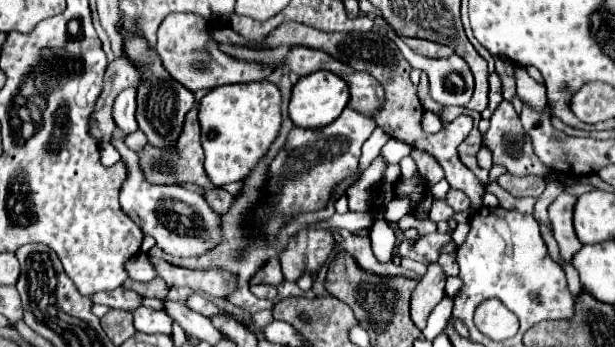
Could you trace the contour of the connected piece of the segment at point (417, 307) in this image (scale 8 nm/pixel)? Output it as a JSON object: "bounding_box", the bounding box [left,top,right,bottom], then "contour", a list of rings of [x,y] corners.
{"bounding_box":[410,263,446,329],"contour":[[[436,263],[428,265],[428,271],[424,277],[420,277],[416,289],[412,291],[412,303],[410,303],[410,317],[418,329],[426,327],[428,315],[432,309],[442,301],[444,297],[444,281],[446,275]]]}

